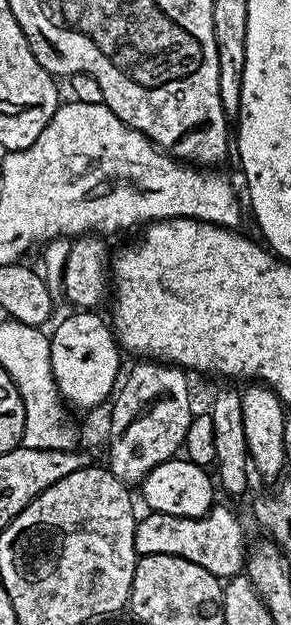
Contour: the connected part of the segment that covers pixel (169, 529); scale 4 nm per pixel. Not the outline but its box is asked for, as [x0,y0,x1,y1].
[135,505,248,581]

